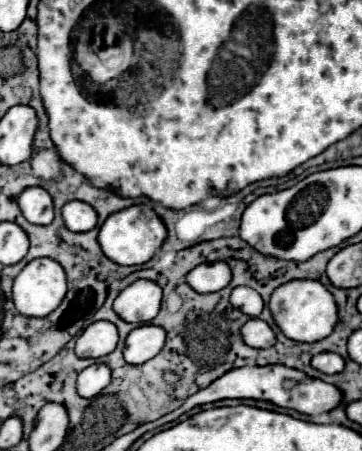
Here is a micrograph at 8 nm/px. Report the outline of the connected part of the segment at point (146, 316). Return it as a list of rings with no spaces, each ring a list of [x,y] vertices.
[[[136,280],[118,294],[118,298],[114,300],[114,310],[126,322],[144,324],[158,314],[160,300],[162,288],[156,282]]]

